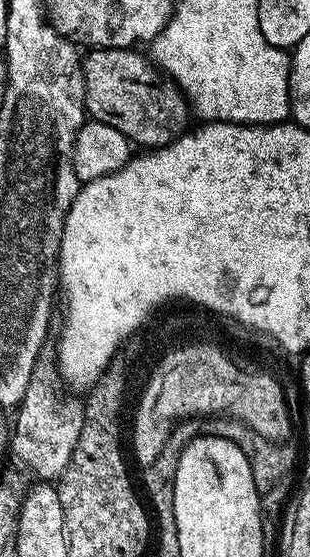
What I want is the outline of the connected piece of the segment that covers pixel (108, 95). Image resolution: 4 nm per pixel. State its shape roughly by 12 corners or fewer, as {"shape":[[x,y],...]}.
{"shape":[[138,48],[81,61],[83,108],[144,150],[188,132],[174,81]]}

